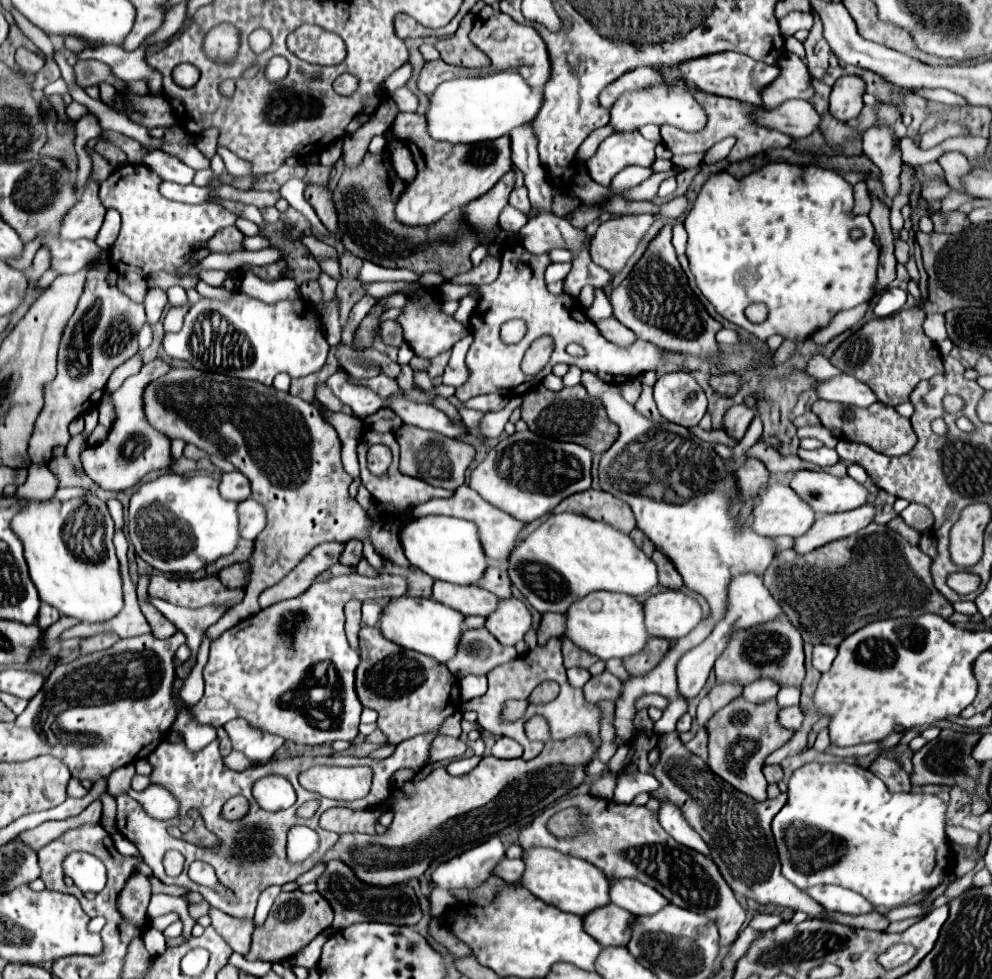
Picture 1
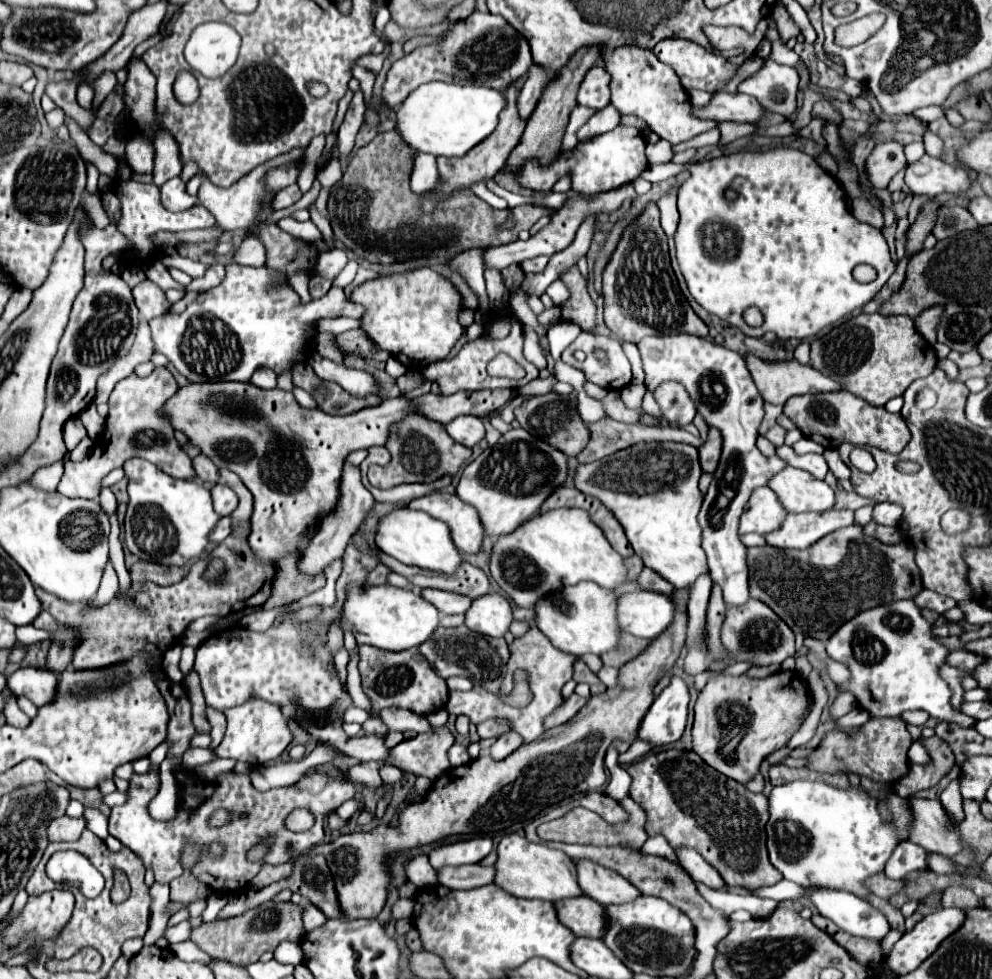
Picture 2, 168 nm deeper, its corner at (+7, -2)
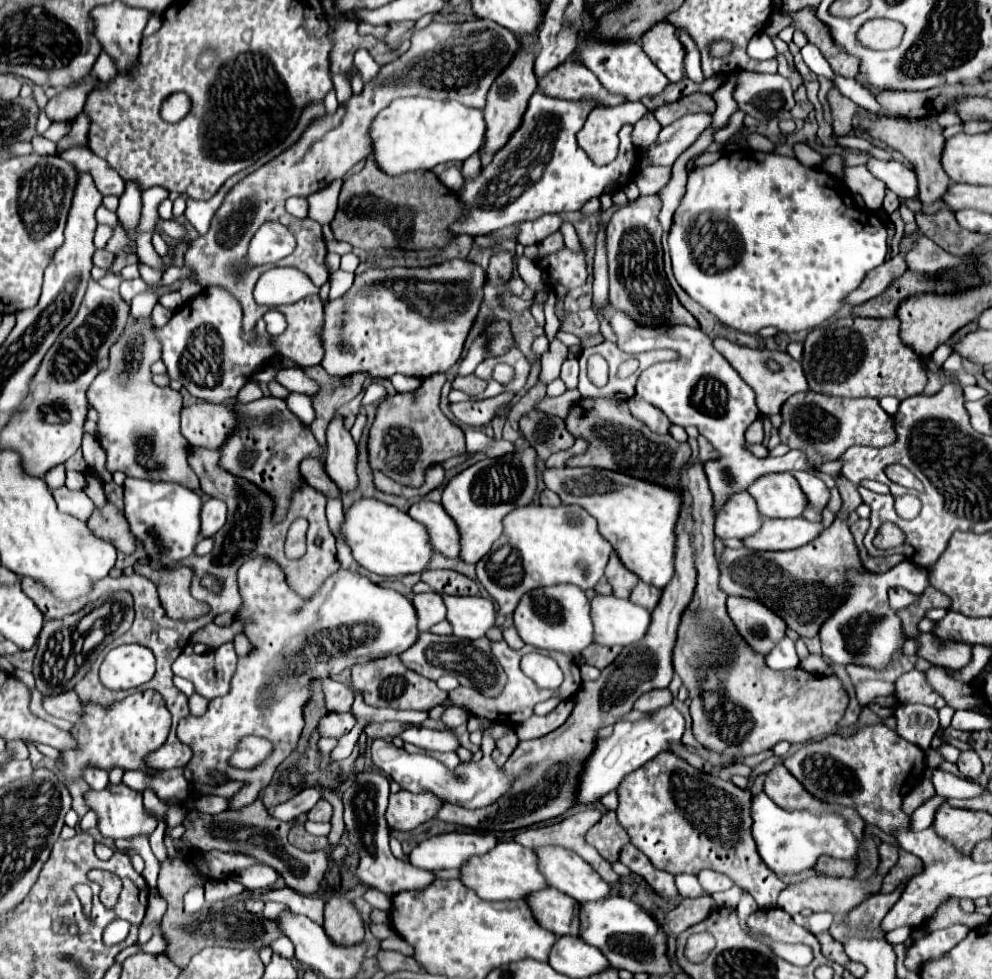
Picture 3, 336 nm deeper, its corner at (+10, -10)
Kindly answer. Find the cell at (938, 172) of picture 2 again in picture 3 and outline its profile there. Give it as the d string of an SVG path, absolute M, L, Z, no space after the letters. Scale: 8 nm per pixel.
M872 158L868 164L868 170L886 184L888 190L896 192L900 198L916 198L918 196L918 178L912 166L902 164L898 160L882 162L878 158Z

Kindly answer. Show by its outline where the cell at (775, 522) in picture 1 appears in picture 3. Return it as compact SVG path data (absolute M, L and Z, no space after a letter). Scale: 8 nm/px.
M748 492L734 494L726 506L720 510L714 532L720 538L748 538L750 534L758 532L762 526L762 516L758 514L758 506Z

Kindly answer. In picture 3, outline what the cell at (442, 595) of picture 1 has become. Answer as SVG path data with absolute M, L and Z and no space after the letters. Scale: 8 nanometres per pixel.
M434 592L416 594L412 604L414 604L416 614L418 614L418 628L420 628L420 632L424 632L430 626L446 620L446 604L442 602L440 594L434 594Z

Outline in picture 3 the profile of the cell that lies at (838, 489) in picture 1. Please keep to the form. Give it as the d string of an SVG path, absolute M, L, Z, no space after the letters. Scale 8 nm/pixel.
M790 472L766 474L748 492L756 498L758 510L766 518L800 518L810 504Z

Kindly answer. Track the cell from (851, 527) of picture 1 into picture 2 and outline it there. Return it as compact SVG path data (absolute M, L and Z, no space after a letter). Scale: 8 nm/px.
M825 510L825 512L805 512L805 514L787 514L783 524L765 534L765 542L775 548L797 548L803 550L829 532L853 524L851 510Z

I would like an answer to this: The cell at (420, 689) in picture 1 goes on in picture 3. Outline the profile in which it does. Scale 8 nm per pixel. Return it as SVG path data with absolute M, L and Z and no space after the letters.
M386 656L378 660L370 660L364 664L352 666L352 684L364 696L364 702L382 708L396 708L396 710L422 710L428 712L434 706L442 704L448 694L436 686L436 682L422 678L414 670L406 668L398 656Z

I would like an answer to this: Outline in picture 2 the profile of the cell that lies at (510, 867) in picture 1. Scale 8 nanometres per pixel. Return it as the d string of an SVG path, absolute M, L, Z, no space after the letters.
M469 864L469 866L443 866L437 870L437 880L439 884L453 888L453 890L469 890L469 888L479 888L485 884L491 884L495 876L493 866L479 866L479 864Z

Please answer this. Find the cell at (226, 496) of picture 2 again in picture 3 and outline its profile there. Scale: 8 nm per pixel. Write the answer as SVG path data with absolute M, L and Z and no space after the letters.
M210 498L202 506L202 536L214 536L226 522L226 504L218 498Z

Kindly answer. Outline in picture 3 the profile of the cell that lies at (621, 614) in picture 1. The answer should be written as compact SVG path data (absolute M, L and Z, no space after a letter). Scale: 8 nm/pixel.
M558 584L528 592L514 610L514 626L526 644L542 650L564 654L582 654L594 642L594 624L590 618L590 598L584 590L572 584Z

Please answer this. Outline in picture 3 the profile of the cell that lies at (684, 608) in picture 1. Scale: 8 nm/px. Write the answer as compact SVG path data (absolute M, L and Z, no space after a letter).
M594 596L592 620L594 642L604 646L628 646L646 636L652 622L652 612L630 600L616 596Z

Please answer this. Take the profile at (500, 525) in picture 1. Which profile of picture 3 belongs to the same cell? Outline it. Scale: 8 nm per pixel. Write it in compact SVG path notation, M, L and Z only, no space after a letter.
M420 500L410 506L408 514L428 528L432 546L436 552L442 552L448 558L460 556L458 526L454 520L450 520L450 516L446 516L446 510L442 504L430 502L430 500Z

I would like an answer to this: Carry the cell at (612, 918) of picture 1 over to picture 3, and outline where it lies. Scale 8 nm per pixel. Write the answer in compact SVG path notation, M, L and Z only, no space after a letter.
M556 888L540 890L528 898L528 904L534 912L538 924L558 936L580 934L580 922L576 918L576 900L568 894L562 894Z

